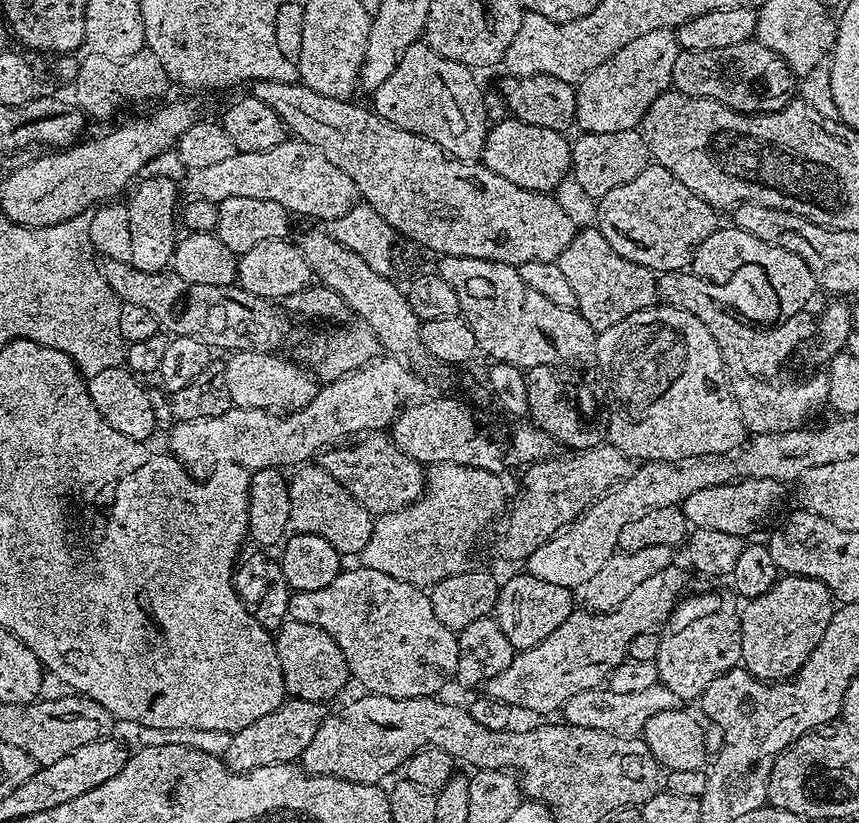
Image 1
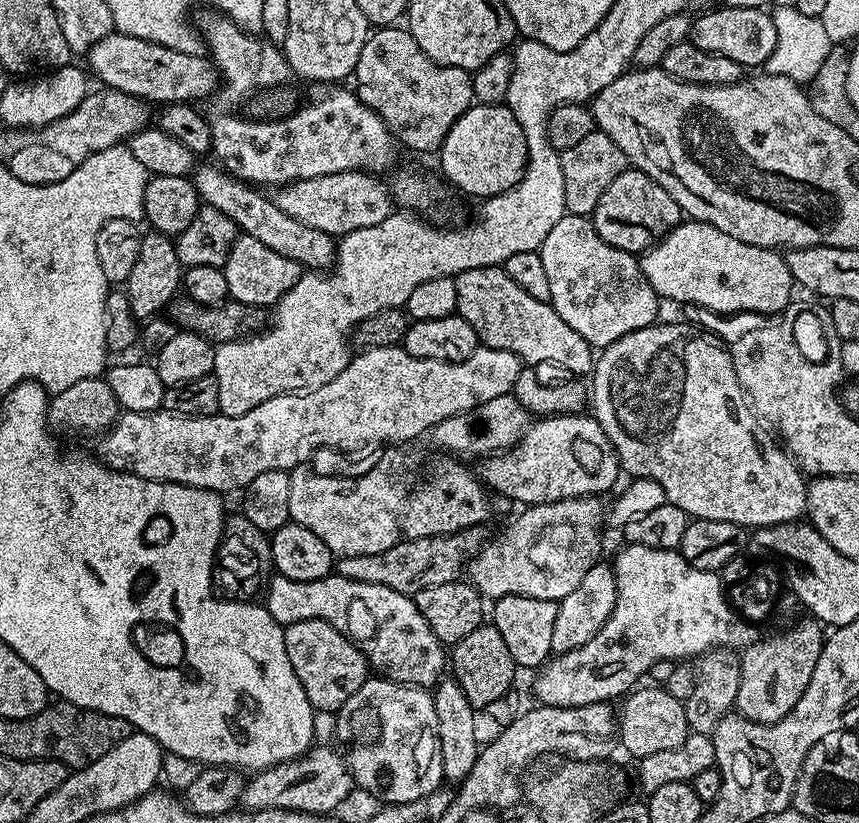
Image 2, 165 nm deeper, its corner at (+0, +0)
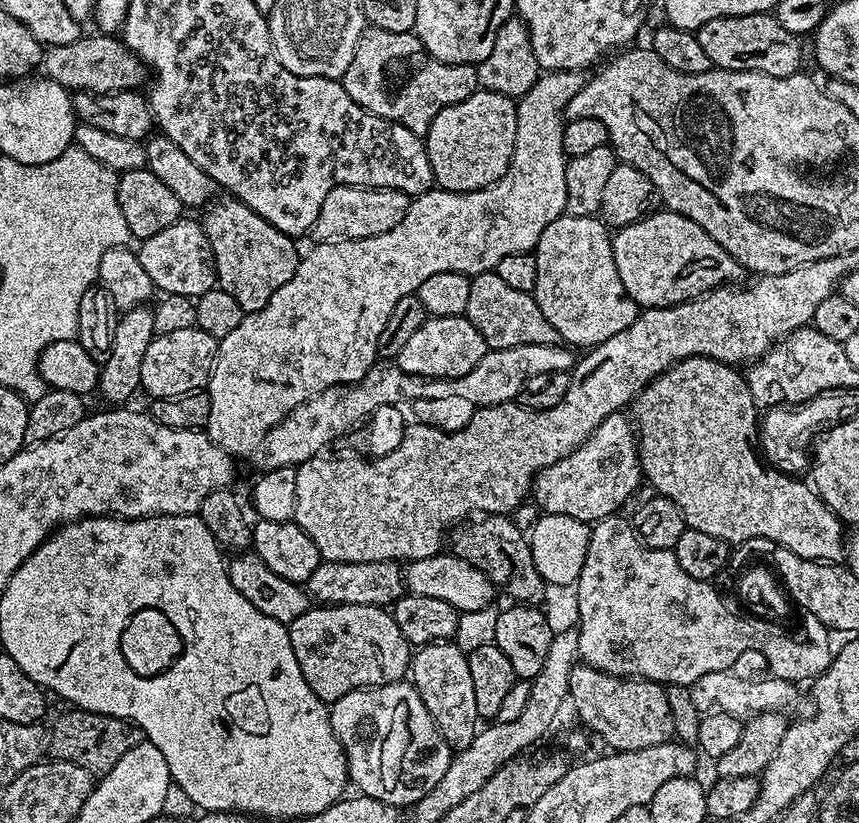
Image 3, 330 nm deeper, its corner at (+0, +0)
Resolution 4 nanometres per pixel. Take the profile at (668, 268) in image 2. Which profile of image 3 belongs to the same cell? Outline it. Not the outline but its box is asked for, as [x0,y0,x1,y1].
[612,210,742,309]

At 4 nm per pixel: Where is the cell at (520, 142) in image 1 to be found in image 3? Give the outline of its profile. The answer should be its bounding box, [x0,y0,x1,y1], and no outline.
[426,90,516,192]

